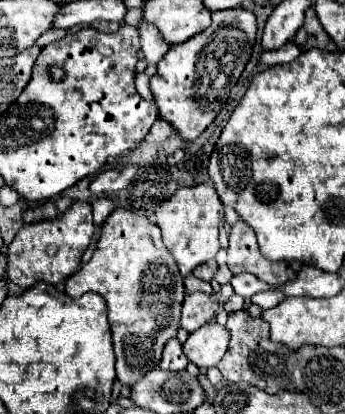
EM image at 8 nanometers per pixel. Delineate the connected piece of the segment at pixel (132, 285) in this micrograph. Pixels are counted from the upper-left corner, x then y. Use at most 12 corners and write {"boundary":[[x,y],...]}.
{"boundary":[[116,208],[74,298],[106,298],[116,376],[158,366],[184,282],[150,218]]}

